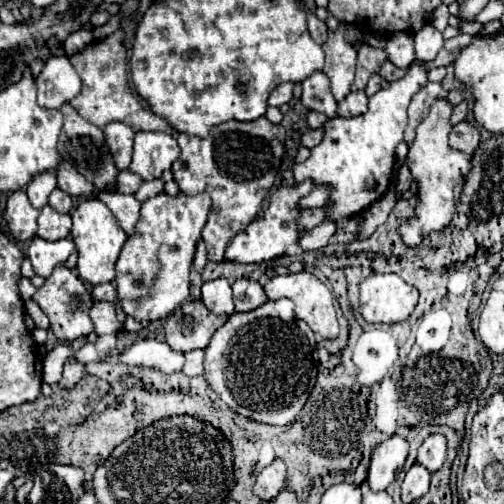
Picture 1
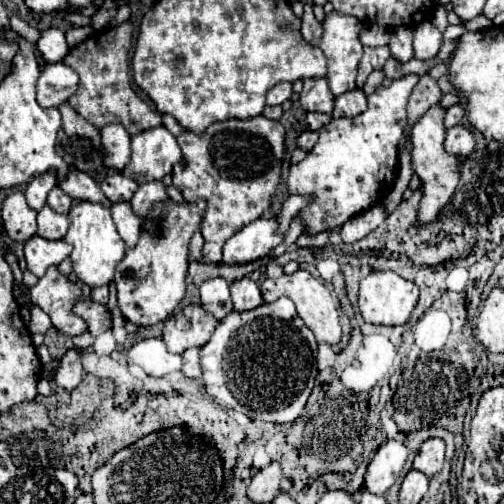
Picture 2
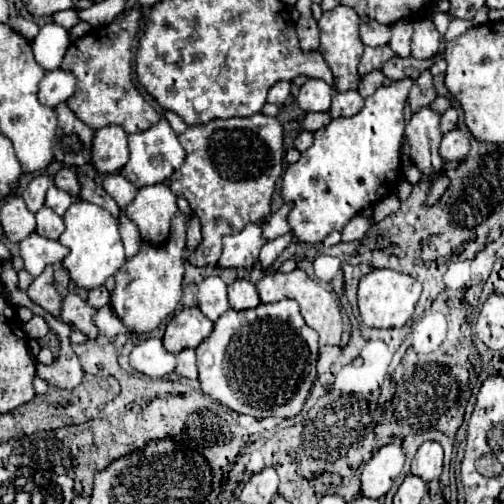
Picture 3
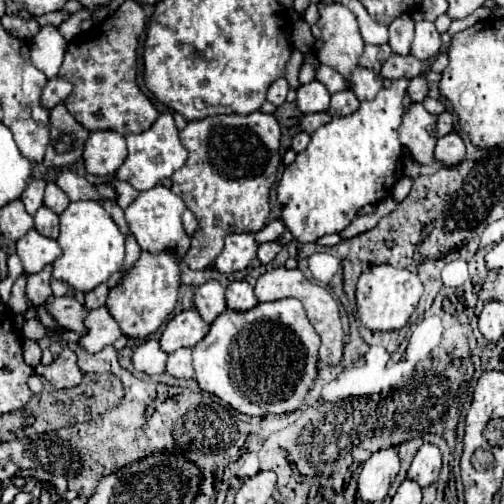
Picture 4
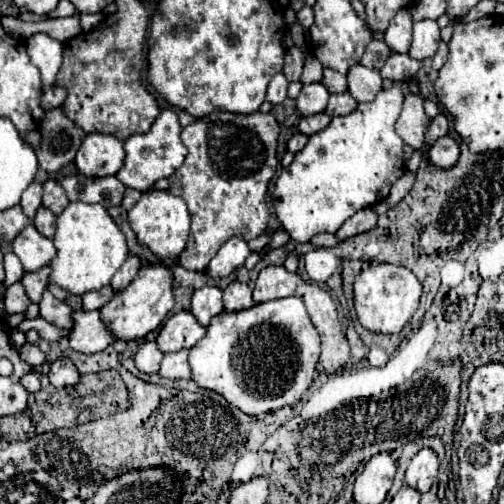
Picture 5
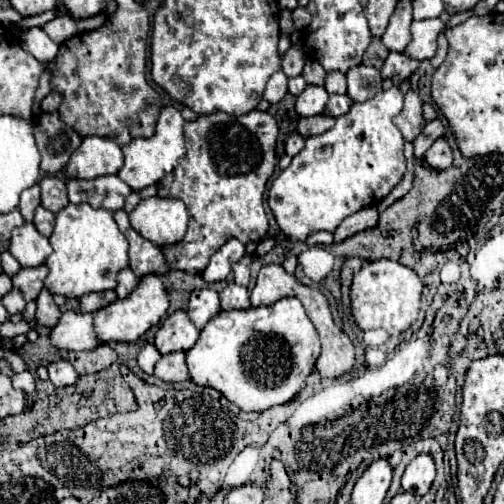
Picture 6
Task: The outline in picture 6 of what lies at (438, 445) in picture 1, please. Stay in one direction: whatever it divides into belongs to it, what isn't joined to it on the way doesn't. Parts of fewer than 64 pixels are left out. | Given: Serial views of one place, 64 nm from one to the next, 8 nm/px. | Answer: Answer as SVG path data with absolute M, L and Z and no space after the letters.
M420 454L408 464L402 476L402 490L412 492L416 498L420 498L430 490L434 476L436 476L436 468L432 456Z

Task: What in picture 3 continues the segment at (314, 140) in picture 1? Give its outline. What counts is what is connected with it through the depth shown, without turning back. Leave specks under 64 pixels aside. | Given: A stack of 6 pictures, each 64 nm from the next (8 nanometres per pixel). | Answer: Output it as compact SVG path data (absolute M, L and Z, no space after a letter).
M304 130L304 132L300 132L300 134L296 136L296 140L294 140L294 148L300 150L300 152L304 152L304 150L308 150L308 148L312 146L312 142L314 142L314 134Z

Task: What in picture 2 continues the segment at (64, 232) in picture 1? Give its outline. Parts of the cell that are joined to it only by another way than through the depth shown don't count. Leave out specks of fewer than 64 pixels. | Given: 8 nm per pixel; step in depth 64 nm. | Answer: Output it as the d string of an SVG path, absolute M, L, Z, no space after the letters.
M48 206L38 212L38 234L46 240L60 240L66 234L68 226L68 216L58 214Z

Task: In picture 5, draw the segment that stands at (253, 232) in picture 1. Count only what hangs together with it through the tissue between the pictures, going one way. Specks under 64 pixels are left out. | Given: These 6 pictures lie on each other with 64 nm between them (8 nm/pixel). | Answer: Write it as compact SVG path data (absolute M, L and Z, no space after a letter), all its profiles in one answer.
M232 236L220 250L218 254L210 260L206 274L210 274L212 278L224 278L230 272L234 272L238 266L244 264L244 260L248 258L250 248L242 238Z

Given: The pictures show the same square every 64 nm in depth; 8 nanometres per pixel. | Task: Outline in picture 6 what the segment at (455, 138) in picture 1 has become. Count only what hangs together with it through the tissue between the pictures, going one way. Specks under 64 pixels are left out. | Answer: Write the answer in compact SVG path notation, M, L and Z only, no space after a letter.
M444 138L436 140L424 154L424 162L434 170L446 170L452 164L452 150Z

